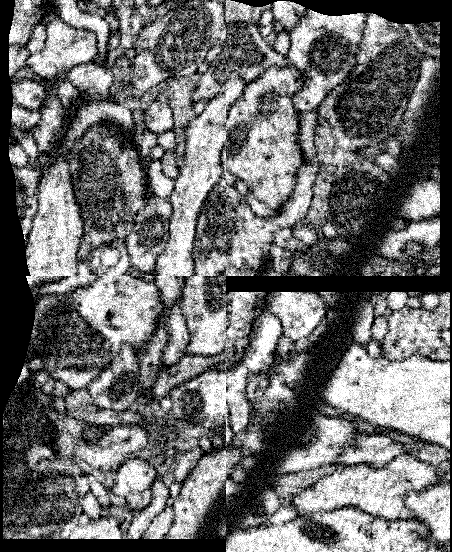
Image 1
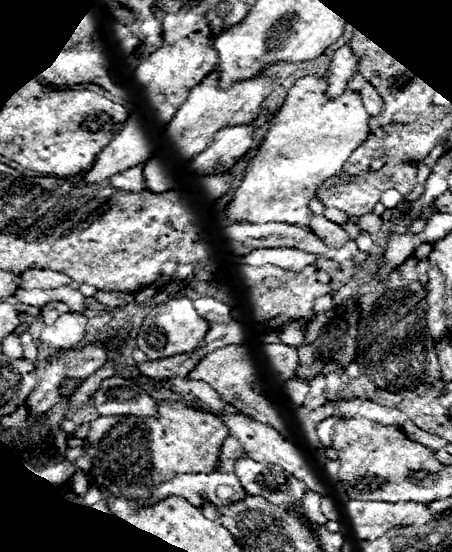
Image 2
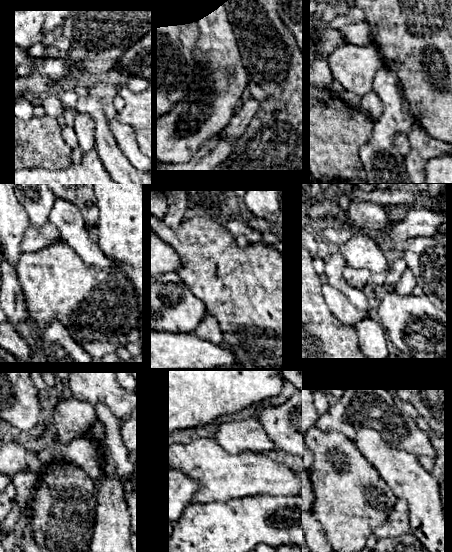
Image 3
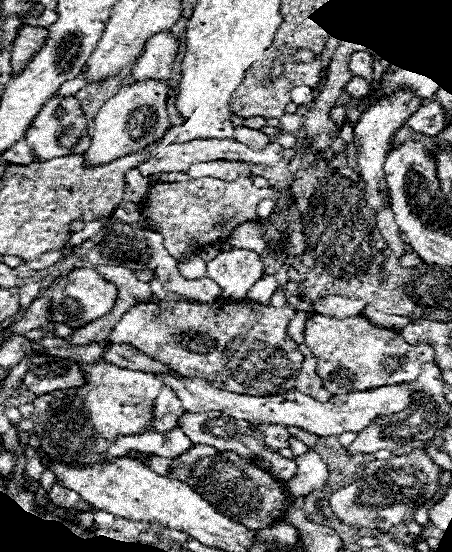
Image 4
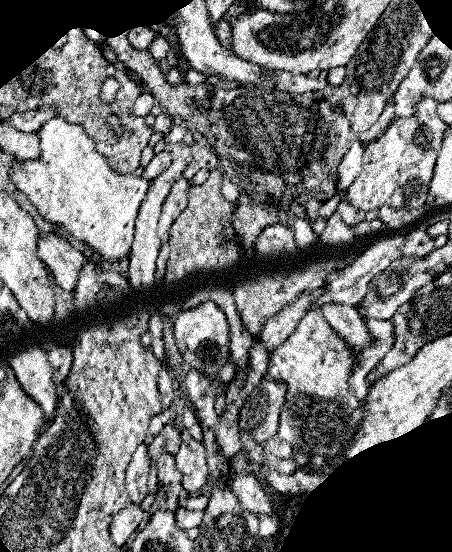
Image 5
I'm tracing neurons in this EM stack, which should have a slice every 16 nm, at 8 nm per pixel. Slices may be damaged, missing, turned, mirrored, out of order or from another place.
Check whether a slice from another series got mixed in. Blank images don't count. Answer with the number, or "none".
none

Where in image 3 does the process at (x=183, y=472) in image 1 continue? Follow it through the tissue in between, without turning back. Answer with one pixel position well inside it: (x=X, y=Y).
(x=307, y=241)

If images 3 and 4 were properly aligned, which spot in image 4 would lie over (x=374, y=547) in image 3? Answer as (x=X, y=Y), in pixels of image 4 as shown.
(x=299, y=351)

